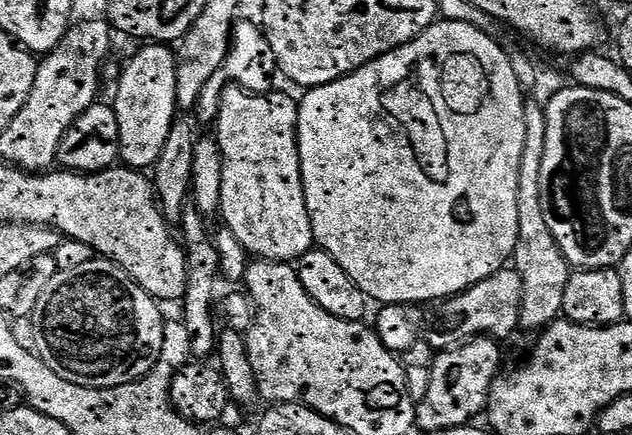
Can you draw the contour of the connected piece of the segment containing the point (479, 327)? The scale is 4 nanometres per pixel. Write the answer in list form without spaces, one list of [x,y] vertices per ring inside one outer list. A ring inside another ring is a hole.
[[[506,267],[500,269],[495,275],[475,283],[470,289],[457,296],[448,298],[440,306],[437,313],[437,322],[433,325],[433,334],[429,341],[434,345],[434,350],[440,351],[452,347],[471,337],[488,335],[494,339],[509,337],[513,328],[518,328],[521,320],[521,300],[523,299],[523,283],[516,268]]]

